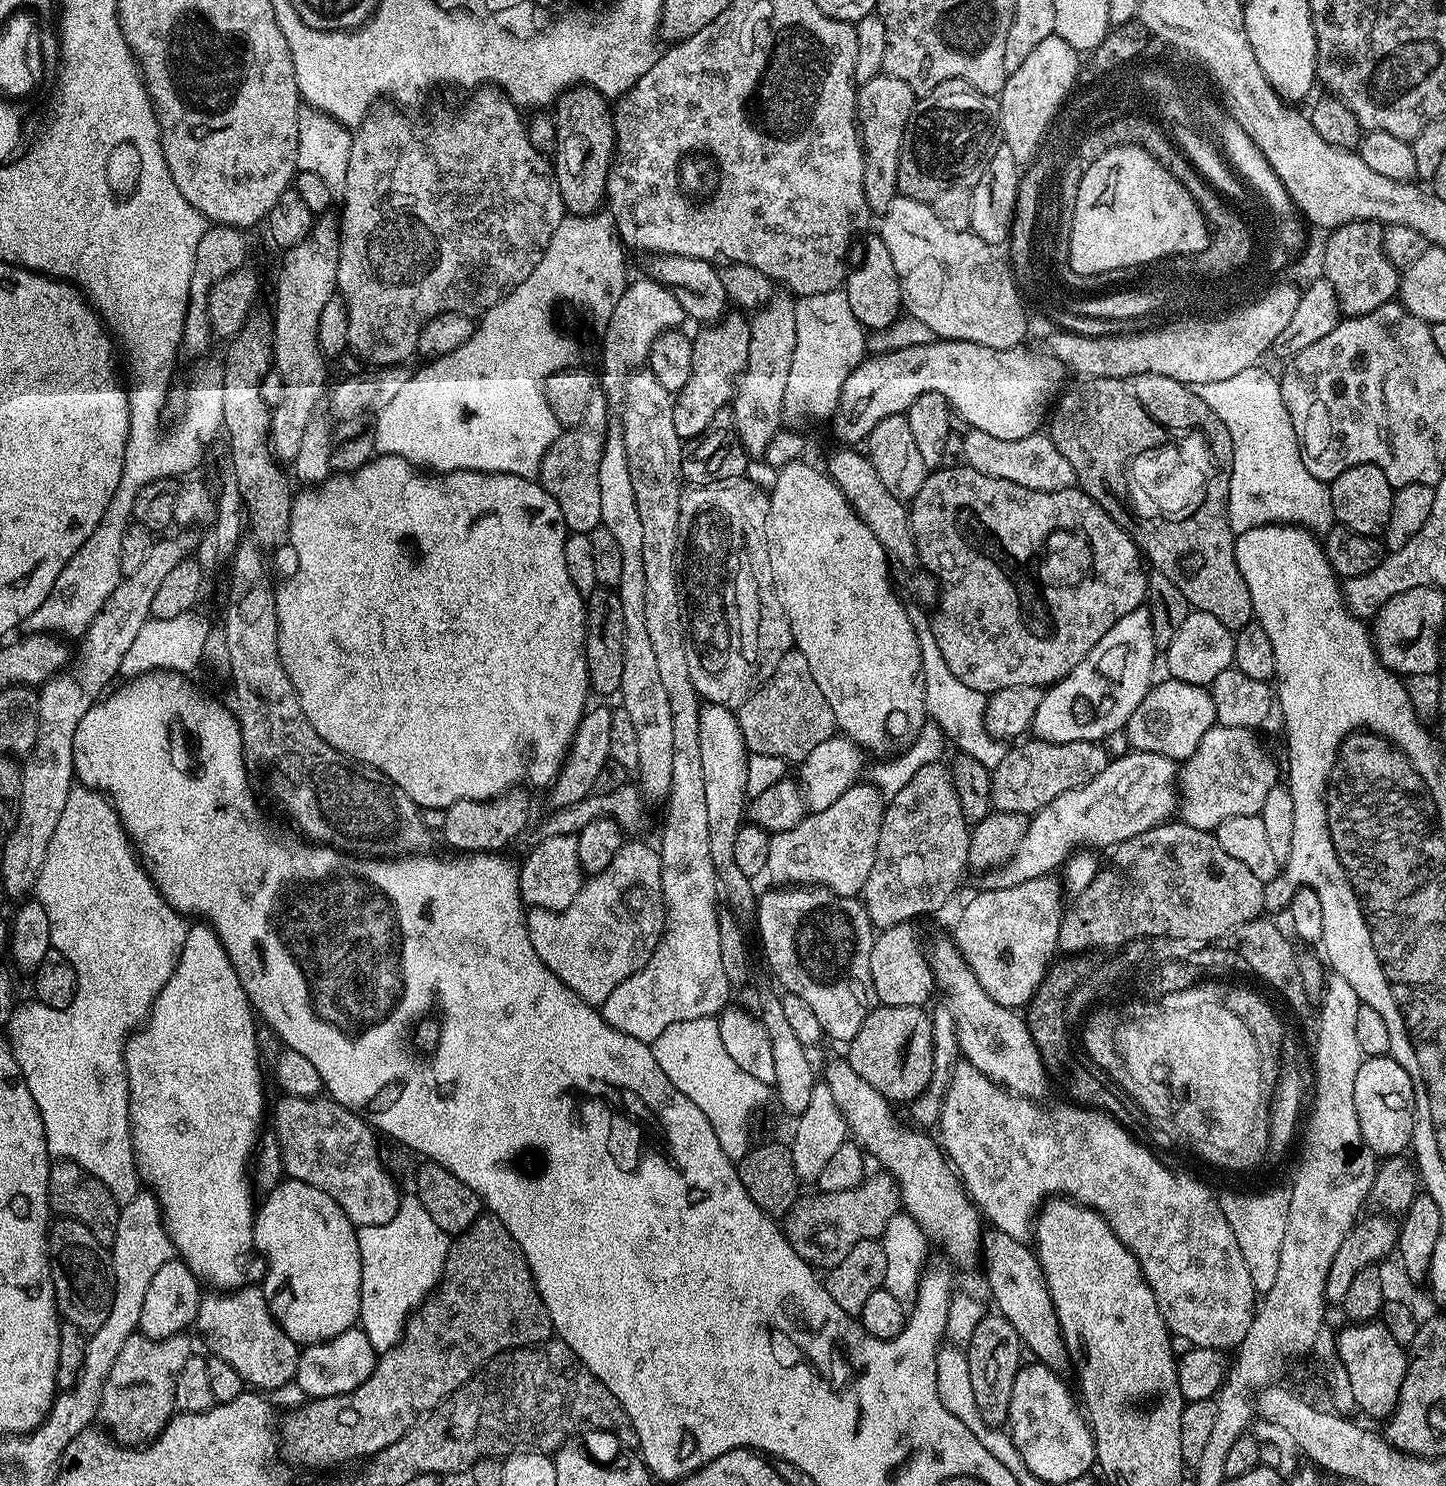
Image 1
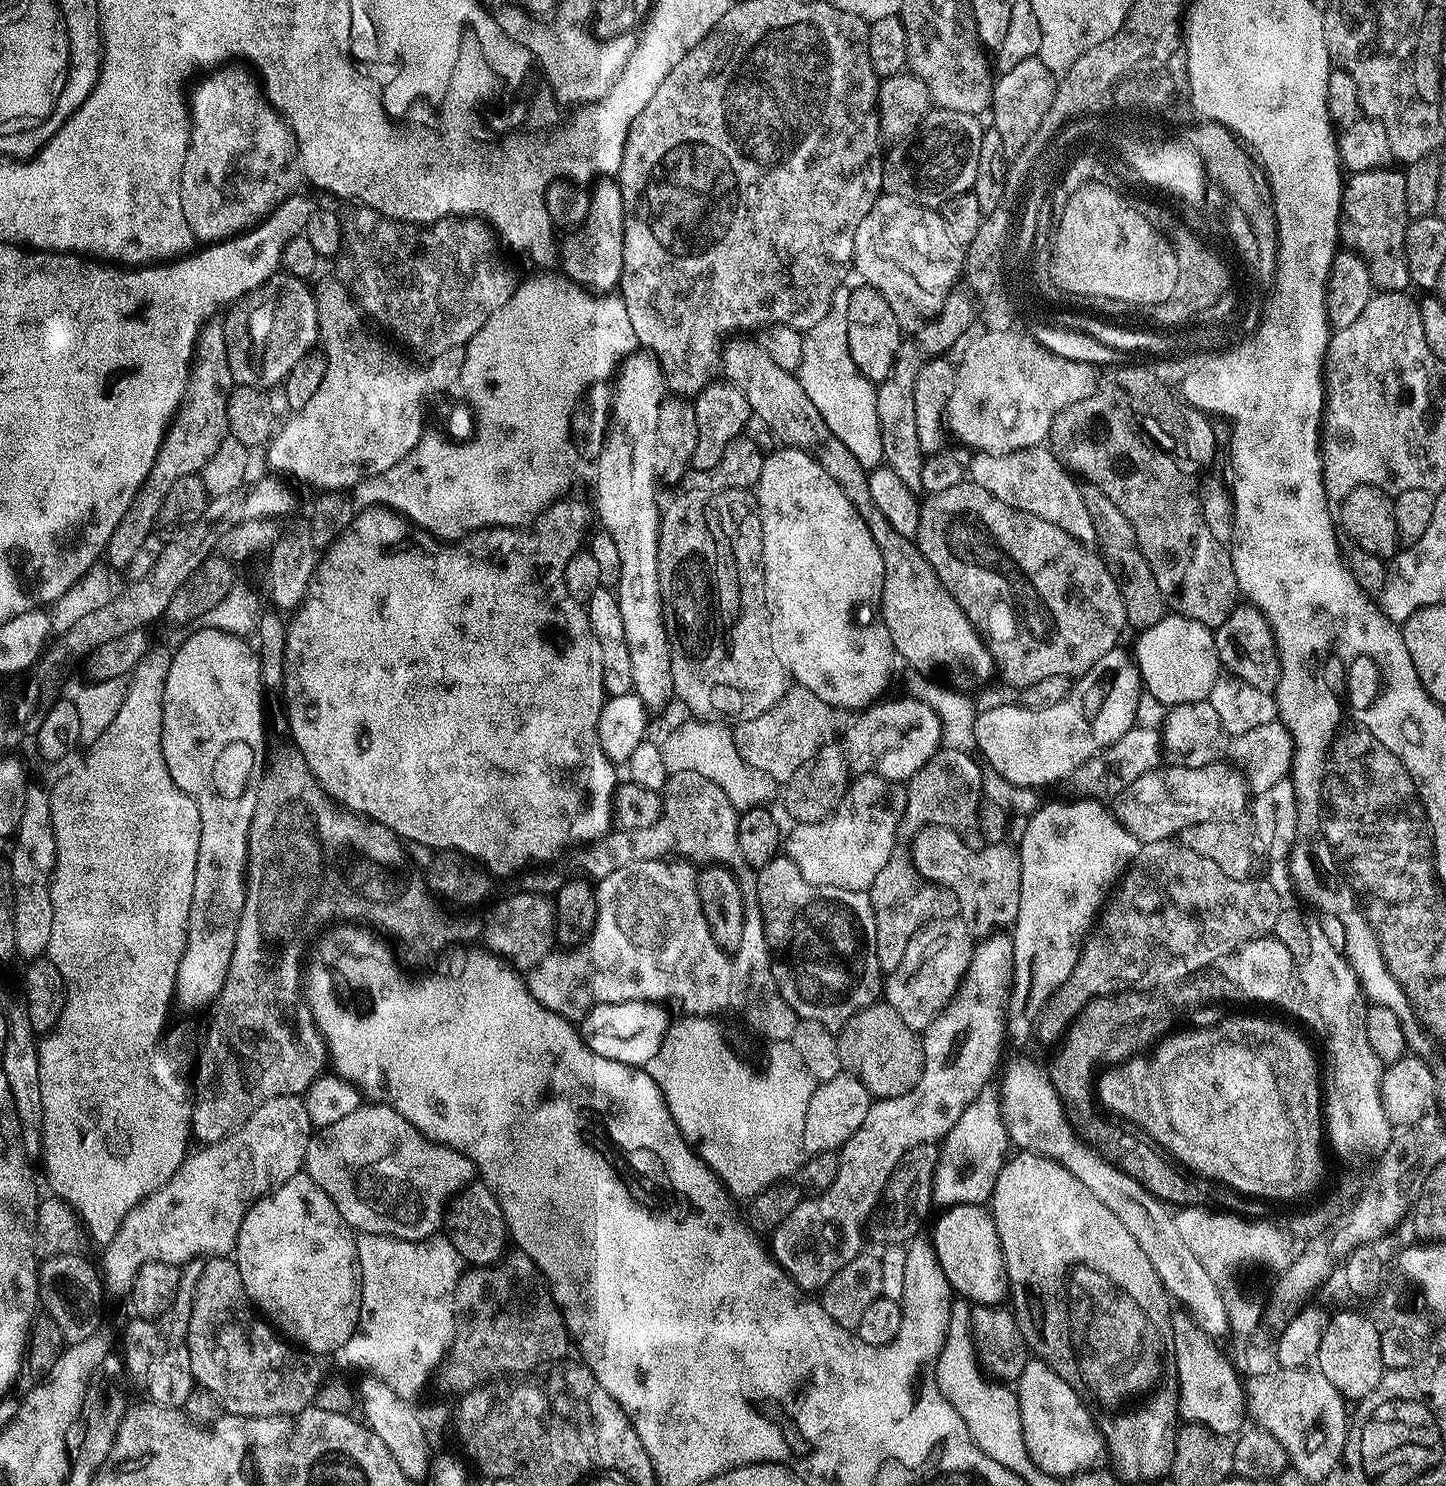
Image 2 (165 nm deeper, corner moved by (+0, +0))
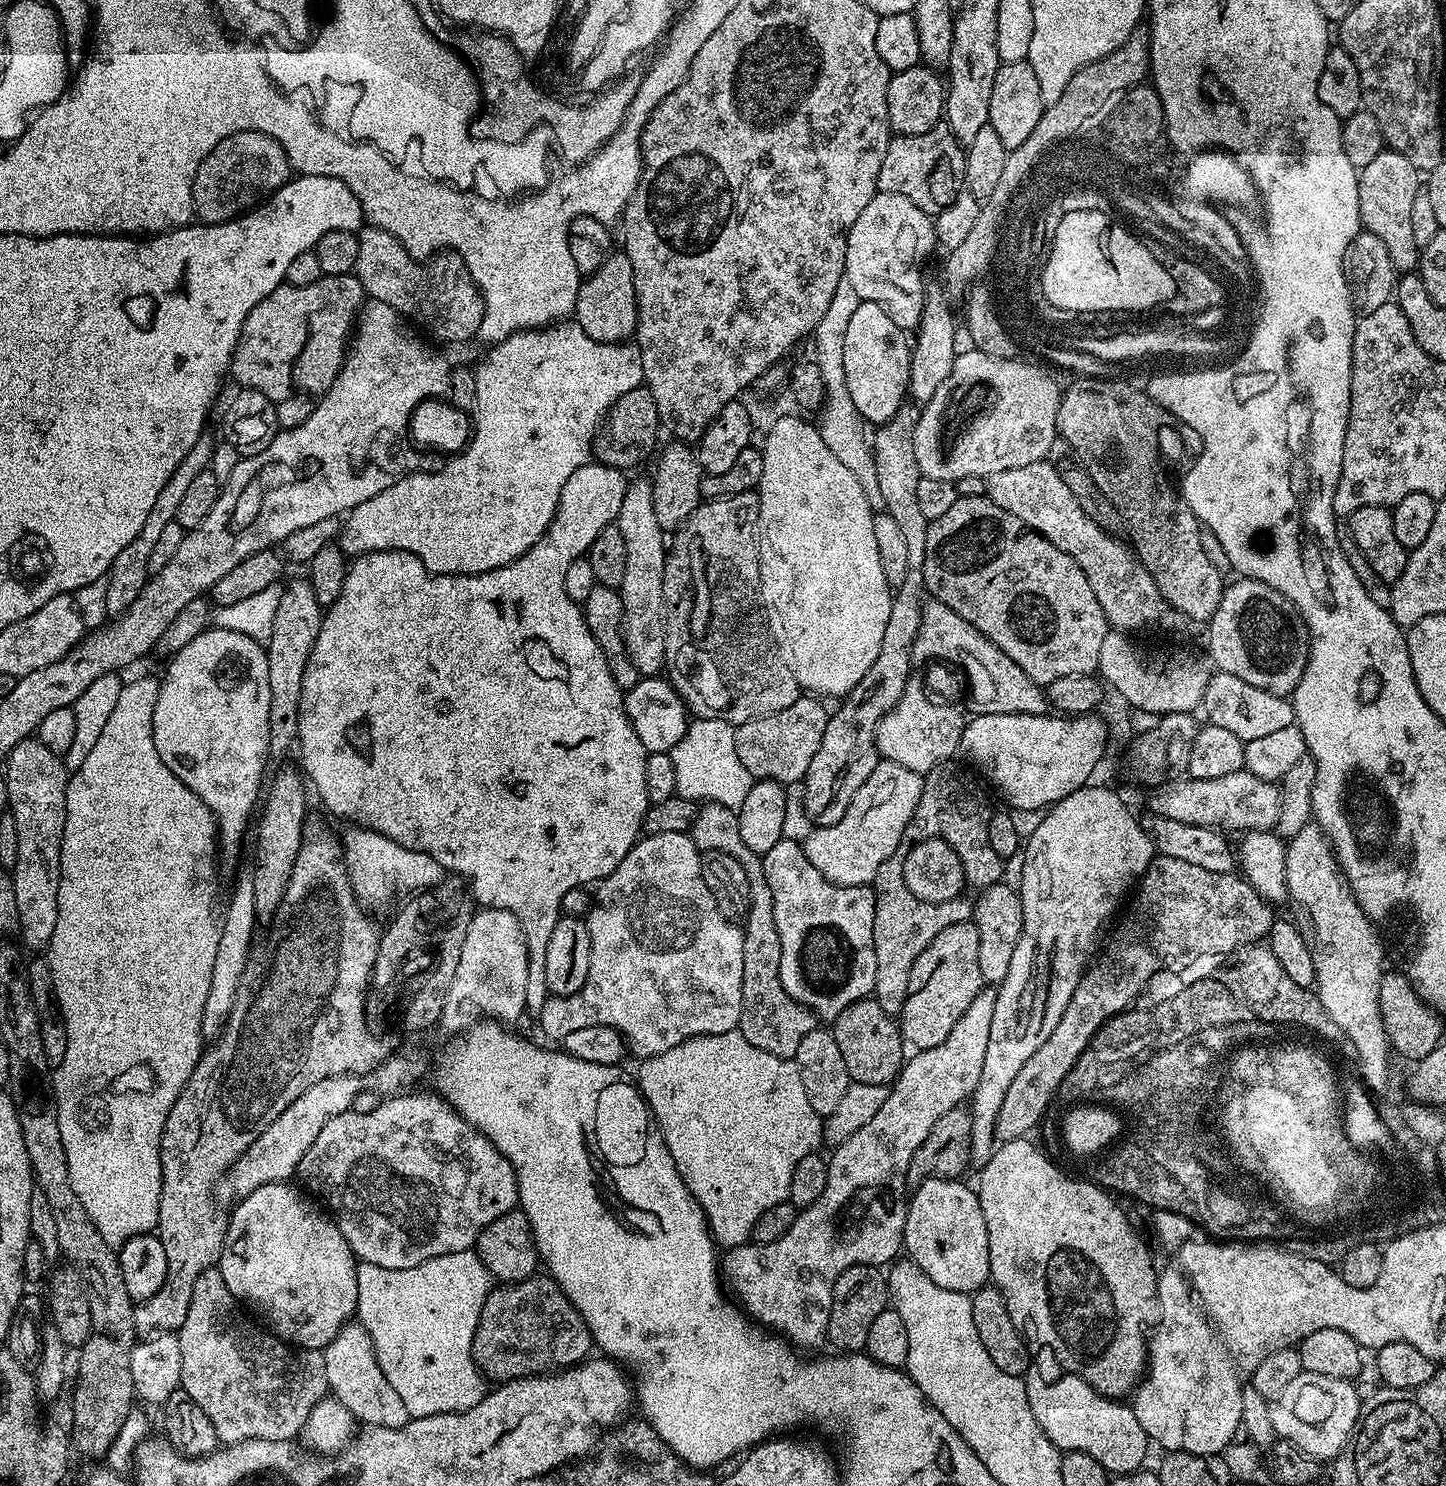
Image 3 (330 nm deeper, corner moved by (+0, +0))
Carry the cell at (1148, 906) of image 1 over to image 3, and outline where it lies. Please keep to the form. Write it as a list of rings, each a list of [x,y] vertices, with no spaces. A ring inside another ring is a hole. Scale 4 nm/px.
[[[1159,854],[1153,855],[1152,861],[1148,863],[1147,870],[1135,885],[1131,900],[1132,909],[1121,918],[1120,925],[1104,948],[1104,953],[1102,948],[1078,982],[1070,1002],[1066,1002],[1066,1010],[1062,1010],[1062,1019],[1058,1026],[1054,1026],[1050,1038],[1046,1038],[1046,1042],[1042,1042],[1042,1046],[1034,1050],[1034,1055],[1022,1062],[1022,1070],[1018,1070],[1014,1082],[1010,1082],[1010,1090],[1006,1090],[1006,1098],[1002,1098],[1002,1110],[998,1110],[997,1141],[1023,1140],[1029,1135],[1028,1131],[1043,1118],[1048,1103],[1053,1103],[1059,1087],[1062,1086],[1062,1080],[1066,1078],[1082,1050],[1086,1050],[1087,1044],[1109,1017],[1122,1012],[1125,1001],[1133,996],[1141,980],[1150,972],[1155,972],[1156,968],[1183,966],[1199,956],[1227,957],[1244,944],[1263,941],[1272,928],[1274,919],[1273,907],[1256,893],[1243,875],[1206,870],[1202,866],[1194,866],[1194,862],[1181,862],[1179,858]]]

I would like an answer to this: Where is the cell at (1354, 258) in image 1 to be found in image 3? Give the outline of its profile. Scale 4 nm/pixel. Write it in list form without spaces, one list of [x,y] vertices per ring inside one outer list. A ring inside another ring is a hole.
[[[1385,150],[1370,162],[1370,166],[1358,172],[1358,210],[1363,231],[1378,234],[1386,250],[1390,253],[1390,262],[1394,262],[1397,273],[1408,274],[1417,267],[1420,249],[1414,242],[1414,233],[1410,223],[1410,210],[1414,198],[1422,191],[1422,176],[1402,154]]]

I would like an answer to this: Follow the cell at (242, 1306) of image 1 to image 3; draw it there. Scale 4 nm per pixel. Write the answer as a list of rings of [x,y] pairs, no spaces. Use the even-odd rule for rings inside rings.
[[[219,1267],[202,1270],[202,1274],[198,1274],[198,1282],[194,1282],[194,1294],[190,1298],[190,1310],[186,1313],[186,1322],[182,1322],[178,1333],[182,1346],[181,1389],[186,1394],[190,1394],[190,1398],[194,1398],[194,1402],[198,1402],[198,1406],[202,1406],[206,1418],[210,1418],[210,1422],[214,1422],[216,1439],[221,1445],[227,1446],[247,1440],[292,1440],[303,1433],[304,1424],[310,1418],[310,1410],[314,1410],[314,1406],[318,1406],[318,1402],[329,1395],[324,1353],[314,1348],[297,1350],[279,1340],[263,1327],[255,1328],[244,1315],[246,1315],[245,1309],[234,1298],[234,1294],[230,1294],[230,1289],[226,1287],[226,1281],[222,1278]]]

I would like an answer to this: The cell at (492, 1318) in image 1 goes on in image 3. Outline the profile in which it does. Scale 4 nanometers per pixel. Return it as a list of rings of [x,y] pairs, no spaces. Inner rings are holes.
[[[537,1274],[522,1282],[493,1287],[478,1318],[472,1361],[489,1381],[503,1382],[571,1368],[593,1348],[592,1335],[576,1307],[551,1276]]]

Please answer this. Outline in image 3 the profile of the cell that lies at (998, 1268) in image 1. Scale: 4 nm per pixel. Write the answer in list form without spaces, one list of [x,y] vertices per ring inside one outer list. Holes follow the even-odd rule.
[[[934,1178],[924,1180],[921,1184],[915,1185],[913,1194],[907,1201],[908,1213],[904,1223],[903,1251],[913,1262],[922,1269],[938,1286],[955,1292],[977,1292],[979,1288],[989,1283],[992,1271],[990,1270],[990,1242],[986,1234],[986,1218],[982,1214],[979,1195],[972,1192],[964,1185],[965,1181],[960,1178],[943,1180]]]

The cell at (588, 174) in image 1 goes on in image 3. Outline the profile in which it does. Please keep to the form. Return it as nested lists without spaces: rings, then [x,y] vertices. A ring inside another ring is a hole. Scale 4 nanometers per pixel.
[[[622,250],[613,251],[612,255],[594,270],[594,274],[583,277],[578,298],[576,299],[575,323],[603,344],[619,344],[633,339],[638,318],[636,291],[634,290],[634,266]]]

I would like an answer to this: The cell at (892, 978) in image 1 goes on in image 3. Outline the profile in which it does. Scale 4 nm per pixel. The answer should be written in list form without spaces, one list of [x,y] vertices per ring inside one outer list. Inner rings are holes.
[[[975,923],[951,924],[918,954],[910,970],[908,997],[902,1006],[898,1023],[900,1035],[913,1049],[933,1048],[950,1035],[950,1030],[966,1014],[970,1002],[982,990],[984,979],[978,970],[978,930]]]

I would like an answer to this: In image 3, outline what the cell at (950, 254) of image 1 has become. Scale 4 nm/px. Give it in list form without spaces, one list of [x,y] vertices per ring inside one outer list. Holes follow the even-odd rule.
[[[877,191],[876,197],[858,214],[858,222],[850,226],[846,242],[846,266],[844,275],[854,286],[858,298],[866,302],[874,302],[886,310],[886,315],[894,321],[894,326],[905,330],[915,330],[920,327],[922,306],[924,305],[924,263],[928,260],[932,248],[937,247],[936,226],[933,217],[923,212],[910,198],[902,198],[902,194],[890,194]]]

